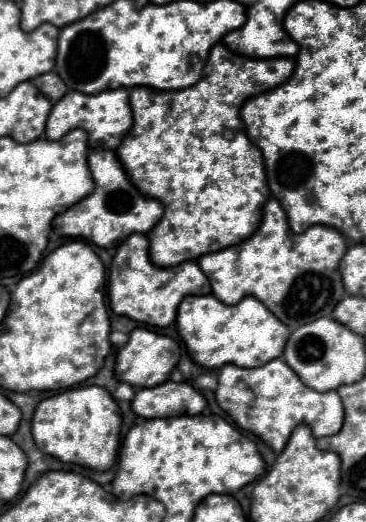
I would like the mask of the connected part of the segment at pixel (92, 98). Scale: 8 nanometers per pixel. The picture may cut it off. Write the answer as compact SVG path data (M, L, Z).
M112 89L102 91L98 95L84 95L80 91L68 91L60 101L54 103L48 123L46 123L46 137L58 141L72 129L86 129L90 135L90 149L116 149L128 129L132 127L132 109L128 103L128 89Z

